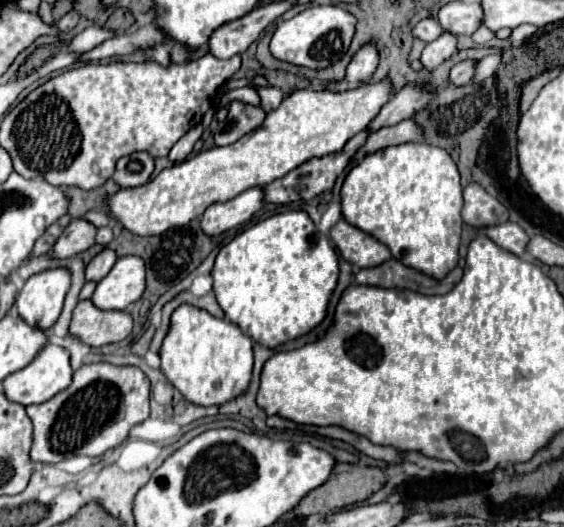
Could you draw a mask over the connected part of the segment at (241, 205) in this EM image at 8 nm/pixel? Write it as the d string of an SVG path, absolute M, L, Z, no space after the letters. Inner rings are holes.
M251 188L227 202L209 206L201 216L201 230L207 236L217 236L247 222L263 206L263 188Z

